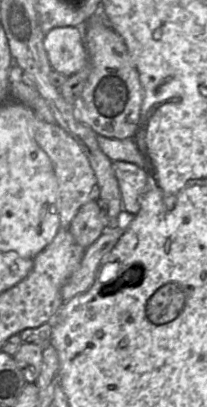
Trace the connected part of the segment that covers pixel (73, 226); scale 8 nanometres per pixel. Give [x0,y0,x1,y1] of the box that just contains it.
[68,199,106,249]

